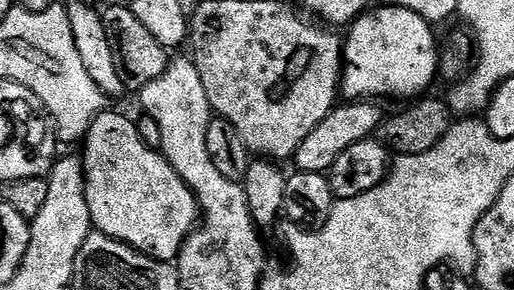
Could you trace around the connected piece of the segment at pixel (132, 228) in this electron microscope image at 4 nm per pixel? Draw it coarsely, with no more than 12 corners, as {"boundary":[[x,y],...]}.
{"boundary":[[113,108],[84,136],[94,227],[172,263],[193,189]]}

